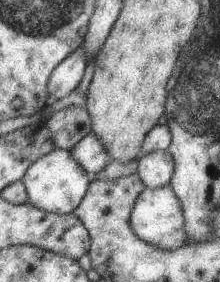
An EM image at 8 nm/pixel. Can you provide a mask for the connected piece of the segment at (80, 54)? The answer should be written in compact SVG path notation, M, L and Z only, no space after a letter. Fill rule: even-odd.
M81 45L51 75L51 80L49 81L49 101L57 101L68 96L74 89L77 89L79 83L83 81L83 75L87 73L87 65L89 65L89 59L87 59L85 47Z

